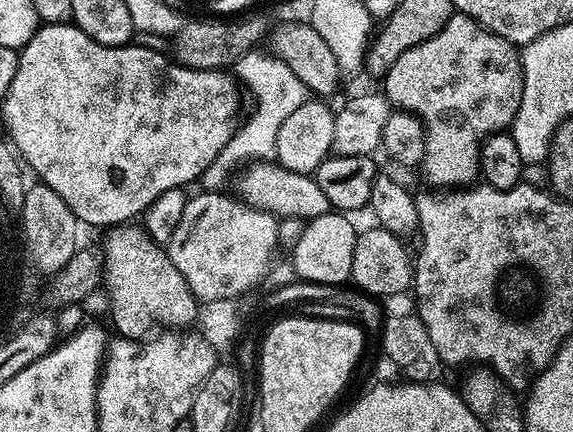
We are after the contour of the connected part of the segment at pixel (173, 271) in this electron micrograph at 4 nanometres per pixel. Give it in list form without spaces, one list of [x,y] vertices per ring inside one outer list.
[[[116,226],[111,229],[106,247],[104,284],[112,298],[110,320],[116,323],[121,337],[126,340],[143,341],[155,328],[184,328],[197,323],[198,301],[190,290],[186,278],[178,274],[178,266],[168,257],[161,245],[155,244],[140,226]]]

